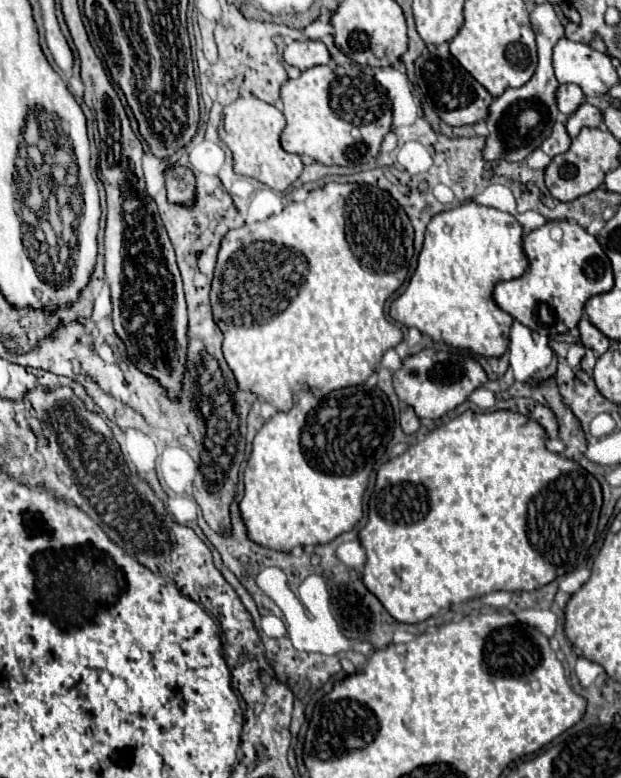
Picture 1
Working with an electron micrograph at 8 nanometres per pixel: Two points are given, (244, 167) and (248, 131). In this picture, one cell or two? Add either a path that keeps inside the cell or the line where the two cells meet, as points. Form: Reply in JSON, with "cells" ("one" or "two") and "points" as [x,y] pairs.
{"cells":"one","points":[[254,149]]}

